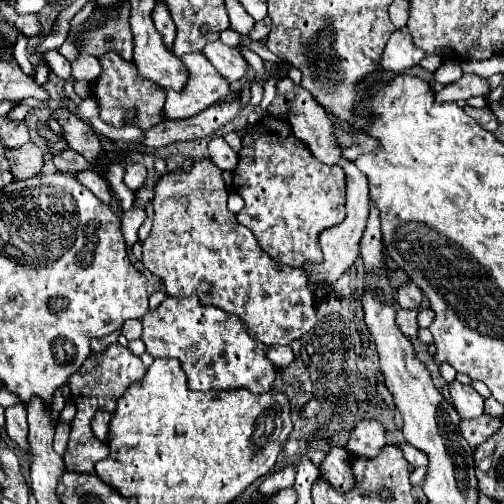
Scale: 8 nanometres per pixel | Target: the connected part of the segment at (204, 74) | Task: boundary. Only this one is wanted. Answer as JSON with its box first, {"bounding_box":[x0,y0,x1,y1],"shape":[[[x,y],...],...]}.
{"bounding_box":[163,52,229,120],"shape":[[[201,52],[181,56],[181,62],[189,72],[189,80],[181,92],[167,90],[167,102],[163,106],[165,120],[185,120],[197,116],[207,106],[229,94],[229,82],[217,74]]]}

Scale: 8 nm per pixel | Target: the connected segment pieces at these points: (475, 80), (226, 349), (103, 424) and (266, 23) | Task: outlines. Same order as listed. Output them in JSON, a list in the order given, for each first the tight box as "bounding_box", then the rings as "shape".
[{"bounding_box":[437,74,491,102],"shape":[[[463,74],[457,82],[447,84],[437,92],[439,102],[457,102],[467,100],[471,96],[487,96],[491,90],[487,78],[475,76],[475,74]]]},{"bounding_box":[141,296,275,394],"shape":[[[167,296],[161,306],[147,312],[143,318],[141,340],[145,352],[153,358],[175,358],[187,376],[189,390],[237,390],[245,388],[253,394],[269,392],[275,380],[275,366],[267,360],[267,346],[247,334],[245,324],[215,306],[203,306],[197,296],[171,298]]]},{"bounding_box":[91,410,109,442],"shape":[[[105,410],[97,412],[93,416],[93,420],[91,420],[91,430],[101,442],[105,442],[107,440],[107,432],[109,432],[109,412],[105,412]]]},{"bounding_box":[249,18,271,40],"shape":[[[267,18],[267,20],[261,20],[261,22],[257,22],[253,28],[251,28],[251,32],[249,32],[249,38],[251,40],[263,40],[263,38],[267,38],[267,34],[269,34],[269,28],[271,28],[271,20]]]}]

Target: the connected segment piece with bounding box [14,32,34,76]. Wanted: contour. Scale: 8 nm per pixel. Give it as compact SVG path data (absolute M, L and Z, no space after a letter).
M20 32L17 35L16 43L14 45L14 57L17 60L22 71L28 75L33 76L34 70L29 61L29 53L27 49L28 37Z

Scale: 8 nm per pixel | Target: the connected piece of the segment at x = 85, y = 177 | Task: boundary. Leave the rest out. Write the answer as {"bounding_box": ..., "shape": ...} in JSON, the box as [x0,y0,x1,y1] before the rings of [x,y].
{"bounding_box":[77,170,109,206],"shape":[[[85,170],[85,172],[79,172],[77,174],[77,180],[89,188],[103,204],[109,206],[109,188],[105,188],[105,180],[95,172],[95,170]]]}

